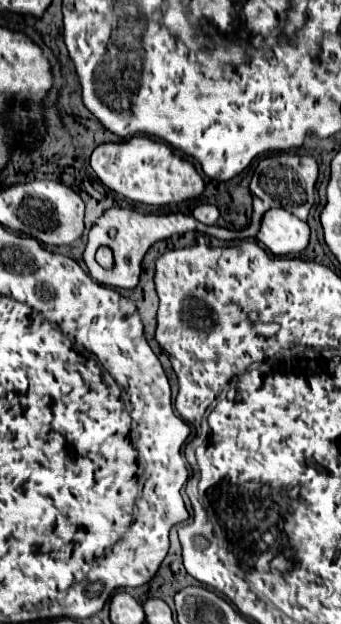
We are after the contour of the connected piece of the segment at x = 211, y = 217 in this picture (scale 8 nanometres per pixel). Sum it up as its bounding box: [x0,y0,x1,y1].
[193,204,219,224]

